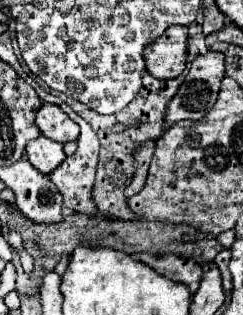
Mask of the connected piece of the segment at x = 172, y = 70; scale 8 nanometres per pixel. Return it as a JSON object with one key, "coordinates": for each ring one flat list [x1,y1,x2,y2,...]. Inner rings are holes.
{"coordinates":[[172,26,150,44,146,52,146,70,160,78,170,80,178,78,186,68,188,56,188,28,186,26]]}

